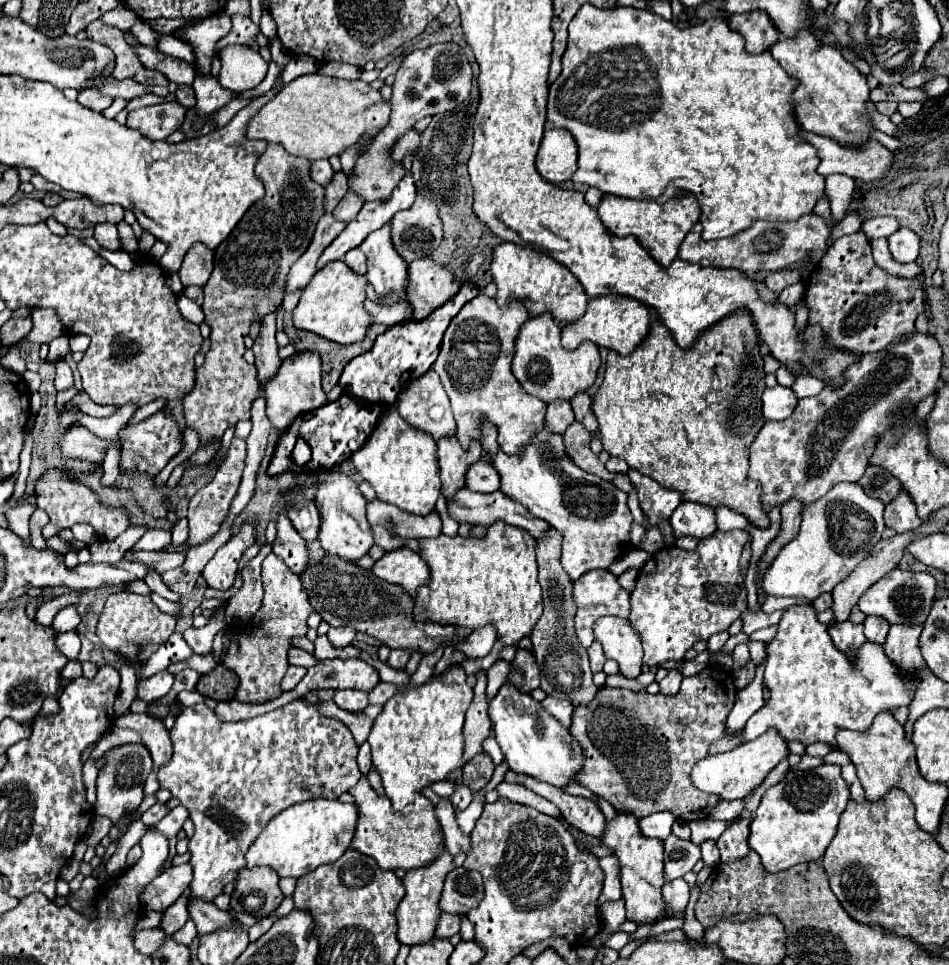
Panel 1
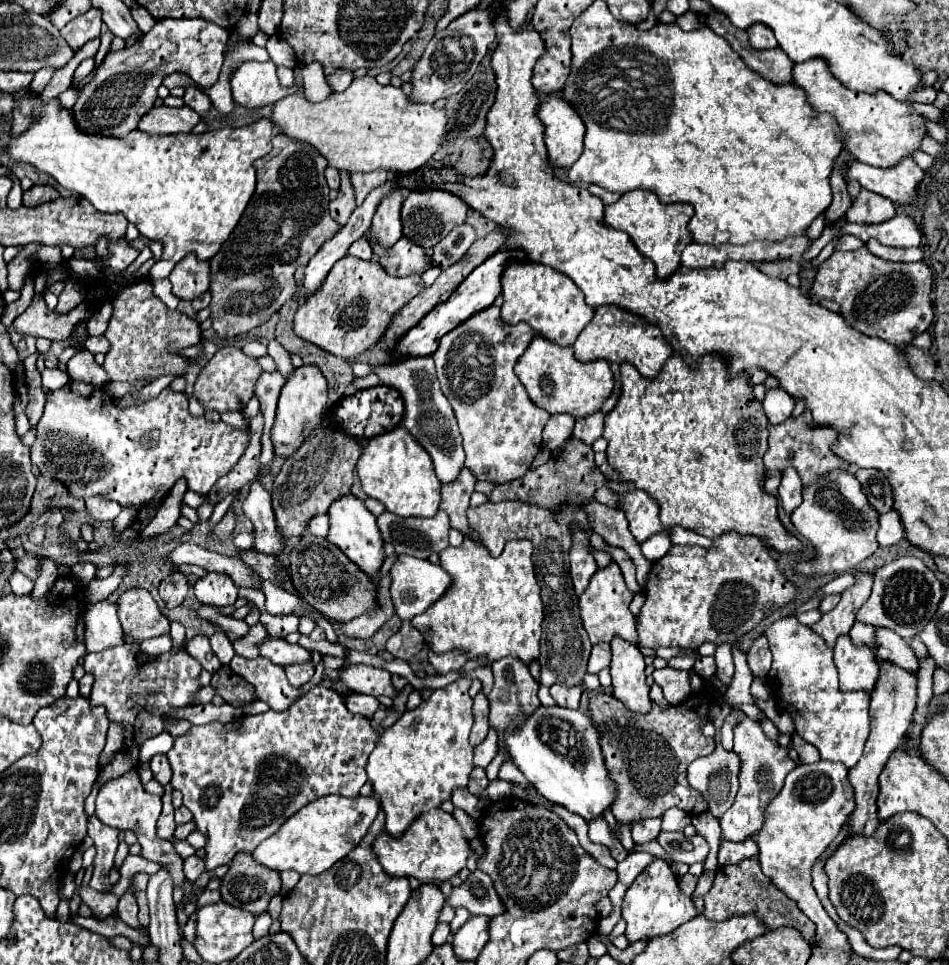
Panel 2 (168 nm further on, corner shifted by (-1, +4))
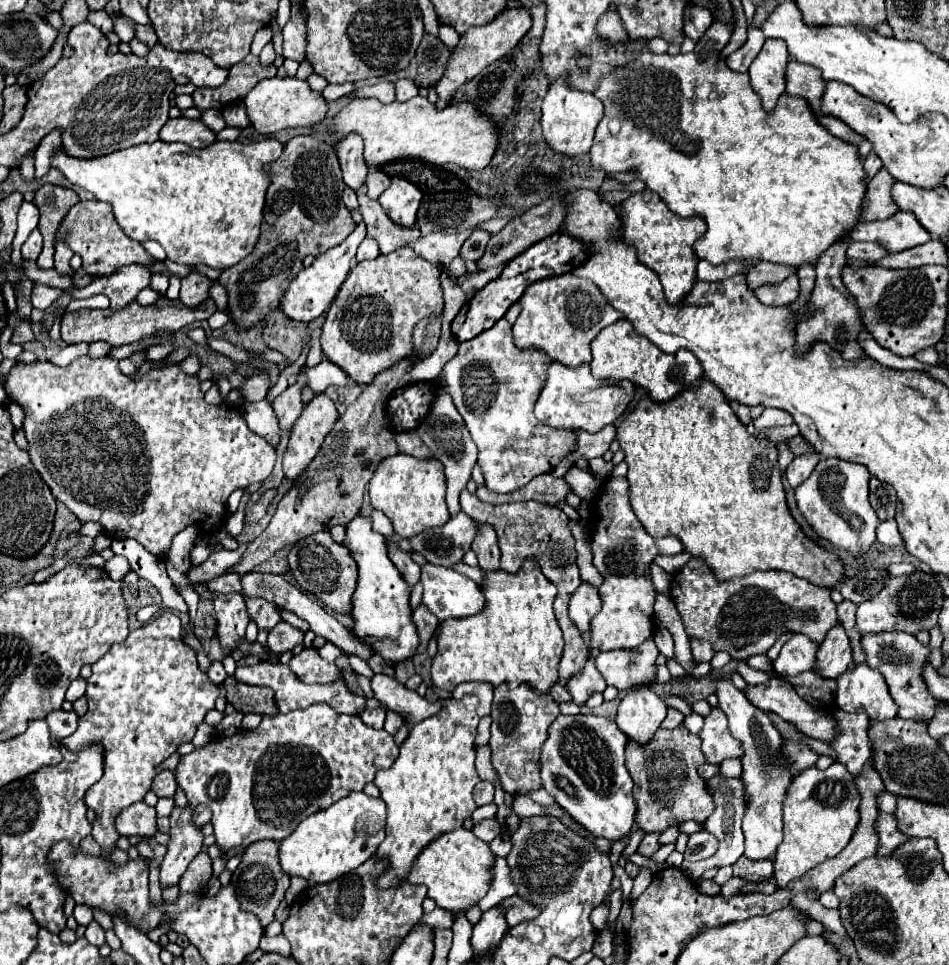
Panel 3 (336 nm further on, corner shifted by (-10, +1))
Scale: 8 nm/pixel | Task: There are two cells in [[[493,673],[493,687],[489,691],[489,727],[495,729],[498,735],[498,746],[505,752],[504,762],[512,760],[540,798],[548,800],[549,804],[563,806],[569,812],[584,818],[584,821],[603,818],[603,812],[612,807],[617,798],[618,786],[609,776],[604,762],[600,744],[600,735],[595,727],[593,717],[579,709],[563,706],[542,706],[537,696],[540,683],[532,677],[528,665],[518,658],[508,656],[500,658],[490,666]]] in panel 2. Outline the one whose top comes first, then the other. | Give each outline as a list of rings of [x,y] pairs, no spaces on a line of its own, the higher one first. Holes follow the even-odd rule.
[[[512,656],[500,658],[493,662],[490,668],[493,673],[494,683],[492,690],[489,691],[487,696],[490,710],[488,716],[489,727],[497,731],[498,746],[505,752],[503,760],[506,762],[511,760],[511,756],[504,741],[504,733],[509,728],[521,726],[521,723],[529,719],[535,713],[535,710],[541,706],[537,696],[540,683],[536,682],[530,674],[528,665],[523,664],[518,658]]]
[[[541,705],[529,719],[521,723],[521,726],[509,728],[504,733],[504,741],[512,762],[534,786],[540,798],[547,799],[549,804],[563,806],[569,812],[584,818],[584,821],[590,821],[603,818],[603,812],[615,803],[618,786],[608,774],[599,731],[588,711],[581,712],[579,709],[558,705],[552,707]]]

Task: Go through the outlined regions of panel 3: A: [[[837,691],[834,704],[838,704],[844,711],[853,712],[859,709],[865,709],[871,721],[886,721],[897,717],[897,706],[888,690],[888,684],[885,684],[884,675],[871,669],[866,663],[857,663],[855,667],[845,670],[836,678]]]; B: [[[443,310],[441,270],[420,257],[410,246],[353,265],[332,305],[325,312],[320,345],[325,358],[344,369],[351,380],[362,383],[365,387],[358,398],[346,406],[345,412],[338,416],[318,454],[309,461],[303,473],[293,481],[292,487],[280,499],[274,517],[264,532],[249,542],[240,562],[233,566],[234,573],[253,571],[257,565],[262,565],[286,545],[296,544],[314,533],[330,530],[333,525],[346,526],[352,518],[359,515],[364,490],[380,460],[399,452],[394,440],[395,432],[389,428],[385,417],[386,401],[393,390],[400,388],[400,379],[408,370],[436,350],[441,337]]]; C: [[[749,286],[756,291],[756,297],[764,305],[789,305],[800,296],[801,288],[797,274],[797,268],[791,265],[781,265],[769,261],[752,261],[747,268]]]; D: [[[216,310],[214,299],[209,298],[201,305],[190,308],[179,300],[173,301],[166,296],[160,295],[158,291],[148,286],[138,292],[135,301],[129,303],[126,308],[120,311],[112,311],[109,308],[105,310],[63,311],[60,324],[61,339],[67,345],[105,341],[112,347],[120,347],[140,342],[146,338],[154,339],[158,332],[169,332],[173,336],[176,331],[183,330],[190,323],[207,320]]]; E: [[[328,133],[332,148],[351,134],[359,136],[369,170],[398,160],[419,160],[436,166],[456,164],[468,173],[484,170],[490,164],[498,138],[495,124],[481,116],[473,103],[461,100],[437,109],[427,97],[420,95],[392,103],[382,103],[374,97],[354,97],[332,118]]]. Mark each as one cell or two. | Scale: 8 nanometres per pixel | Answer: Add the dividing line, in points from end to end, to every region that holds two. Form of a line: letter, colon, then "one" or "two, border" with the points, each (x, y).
A: one
B: two, border (442, 312), (428, 314), (412, 326), (410, 356), (384, 368), (364, 384)
C: two, border (796, 274), (789, 274), (780, 282), (762, 284), (755, 290)
D: two, border (163, 296), (160, 296), (146, 306), (134, 302)
E: one

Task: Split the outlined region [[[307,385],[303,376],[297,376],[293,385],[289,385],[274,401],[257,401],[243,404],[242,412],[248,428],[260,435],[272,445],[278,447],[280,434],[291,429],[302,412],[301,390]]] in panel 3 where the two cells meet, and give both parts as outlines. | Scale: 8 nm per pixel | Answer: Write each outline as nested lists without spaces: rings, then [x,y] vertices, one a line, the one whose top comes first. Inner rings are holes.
[[[298,375],[293,385],[289,385],[278,397],[274,398],[274,401],[271,401],[273,412],[277,417],[279,434],[291,429],[296,419],[300,417],[303,406],[300,392],[306,385],[306,378]]]
[[[261,400],[252,404],[244,403],[241,409],[250,431],[266,439],[272,447],[278,447],[279,426],[277,426],[277,417],[275,417],[271,402]]]

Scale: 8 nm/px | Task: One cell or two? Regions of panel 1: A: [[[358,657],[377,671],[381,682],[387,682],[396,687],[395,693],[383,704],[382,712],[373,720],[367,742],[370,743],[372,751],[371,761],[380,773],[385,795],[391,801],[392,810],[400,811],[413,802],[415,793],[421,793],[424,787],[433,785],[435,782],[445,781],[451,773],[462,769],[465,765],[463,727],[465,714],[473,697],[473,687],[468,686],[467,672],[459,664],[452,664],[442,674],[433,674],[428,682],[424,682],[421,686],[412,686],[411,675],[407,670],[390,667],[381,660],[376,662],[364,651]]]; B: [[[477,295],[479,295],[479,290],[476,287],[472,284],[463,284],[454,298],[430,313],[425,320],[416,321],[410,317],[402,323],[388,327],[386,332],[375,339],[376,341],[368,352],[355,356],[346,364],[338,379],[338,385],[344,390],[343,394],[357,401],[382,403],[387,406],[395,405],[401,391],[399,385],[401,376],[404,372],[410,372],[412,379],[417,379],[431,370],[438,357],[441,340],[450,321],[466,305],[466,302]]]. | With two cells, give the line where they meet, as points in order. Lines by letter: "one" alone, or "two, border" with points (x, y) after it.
A: one
B: one

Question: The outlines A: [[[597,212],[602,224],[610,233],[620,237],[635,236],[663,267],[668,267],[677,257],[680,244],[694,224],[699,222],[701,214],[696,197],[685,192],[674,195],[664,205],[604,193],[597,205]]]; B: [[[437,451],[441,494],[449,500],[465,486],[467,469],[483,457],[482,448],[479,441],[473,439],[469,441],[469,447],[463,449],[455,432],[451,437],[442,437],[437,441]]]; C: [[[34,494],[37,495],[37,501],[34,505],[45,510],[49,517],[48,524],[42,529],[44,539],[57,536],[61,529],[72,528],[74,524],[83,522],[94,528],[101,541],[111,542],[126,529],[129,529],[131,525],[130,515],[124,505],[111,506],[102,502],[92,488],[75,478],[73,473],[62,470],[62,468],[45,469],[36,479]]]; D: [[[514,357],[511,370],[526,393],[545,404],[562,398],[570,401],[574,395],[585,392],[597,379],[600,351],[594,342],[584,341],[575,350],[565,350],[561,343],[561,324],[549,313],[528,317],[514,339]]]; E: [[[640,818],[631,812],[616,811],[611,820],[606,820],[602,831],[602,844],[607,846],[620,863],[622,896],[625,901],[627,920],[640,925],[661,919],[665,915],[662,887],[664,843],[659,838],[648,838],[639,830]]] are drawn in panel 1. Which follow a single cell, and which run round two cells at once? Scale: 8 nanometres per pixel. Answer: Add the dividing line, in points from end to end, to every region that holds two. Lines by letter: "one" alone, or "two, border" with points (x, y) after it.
A: one
B: one
C: one
D: one
E: one

